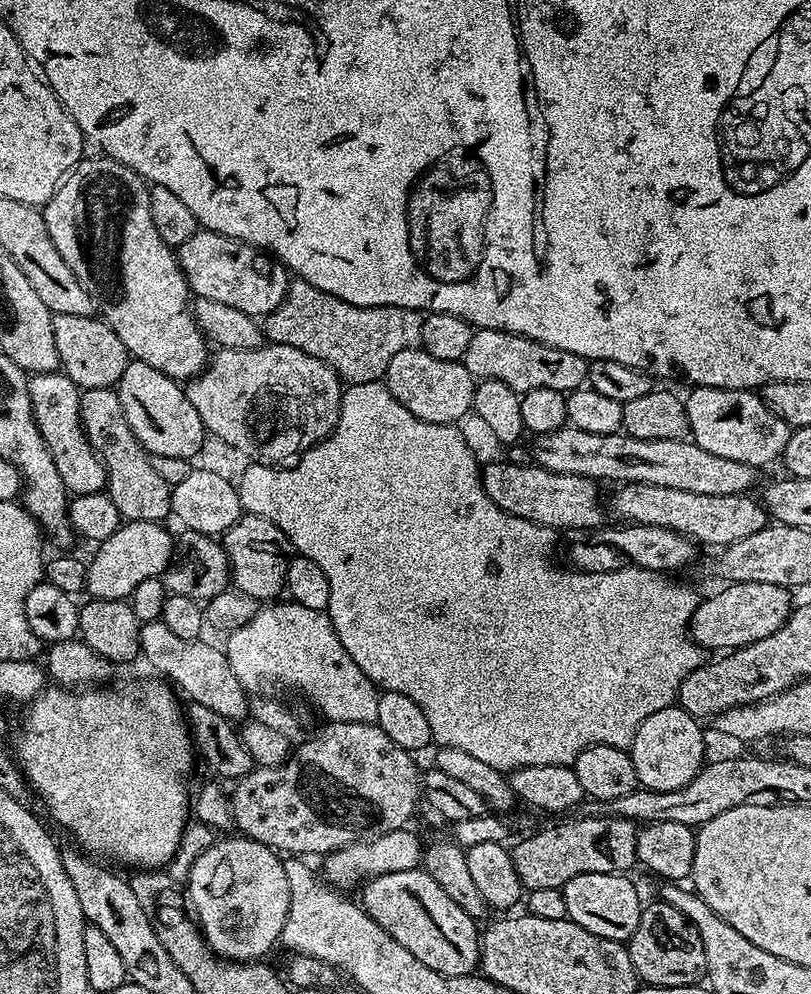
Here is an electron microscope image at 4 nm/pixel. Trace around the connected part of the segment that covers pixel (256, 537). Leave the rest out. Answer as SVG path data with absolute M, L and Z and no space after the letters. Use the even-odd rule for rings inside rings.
M241 515L240 521L223 533L222 543L228 555L228 565L232 568L231 583L239 592L259 602L272 602L279 592L285 591L286 570L290 559L288 536L261 516Z

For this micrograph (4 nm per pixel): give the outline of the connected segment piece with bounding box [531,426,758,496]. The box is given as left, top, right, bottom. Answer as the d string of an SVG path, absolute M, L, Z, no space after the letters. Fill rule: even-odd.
M565 426L556 432L535 437L531 449L535 463L541 468L562 474L588 476L597 482L620 480L616 482L666 486L670 490L686 490L690 494L748 494L753 491L751 488L758 476L754 466L710 454L710 450L702 450L702 446L688 438L639 440L627 434L590 434L586 430Z

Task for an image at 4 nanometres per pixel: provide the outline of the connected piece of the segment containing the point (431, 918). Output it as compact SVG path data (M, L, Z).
M417 867L403 870L402 873L384 873L369 879L363 885L363 890L362 907L364 911L374 918L374 922L378 922L378 926L382 926L382 930L386 930L386 934L402 942L402 946L406 946L406 950L410 950L410 954L414 954L418 962L430 966L430 970L441 972L446 977L458 977L471 975L479 967L481 935L477 921L466 914L450 898L446 890L442 890L442 886L438 886L438 882L430 878L428 872Z

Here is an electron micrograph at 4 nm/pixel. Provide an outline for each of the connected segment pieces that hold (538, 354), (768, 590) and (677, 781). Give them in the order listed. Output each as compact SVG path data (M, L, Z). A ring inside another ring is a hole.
M497 328L475 329L462 363L477 381L506 382L510 390L521 394L539 388L567 394L575 388L583 388L588 378L589 366L589 361L578 354L570 354L570 350L558 350L554 346L546 346L542 342L534 342L525 336L503 332Z
M731 582L723 585L721 592L716 592L712 597L701 599L699 607L696 608L692 615L690 625L690 635L692 641L699 644L701 649L708 648L724 648L720 650L735 650L737 648L745 648L748 644L758 642L762 638L770 638L770 634L774 634L774 630L781 628L792 614L794 601L792 601L793 593L789 589L771 584L770 582Z
M673 706L658 710L658 714L650 714L642 726L634 734L634 742L630 749L630 755L634 762L636 771L636 782L641 788L649 788L655 792L665 792L666 790L678 790L698 774L698 770L706 763L704 756L704 732L700 729L701 721L695 716L691 716L685 708Z

